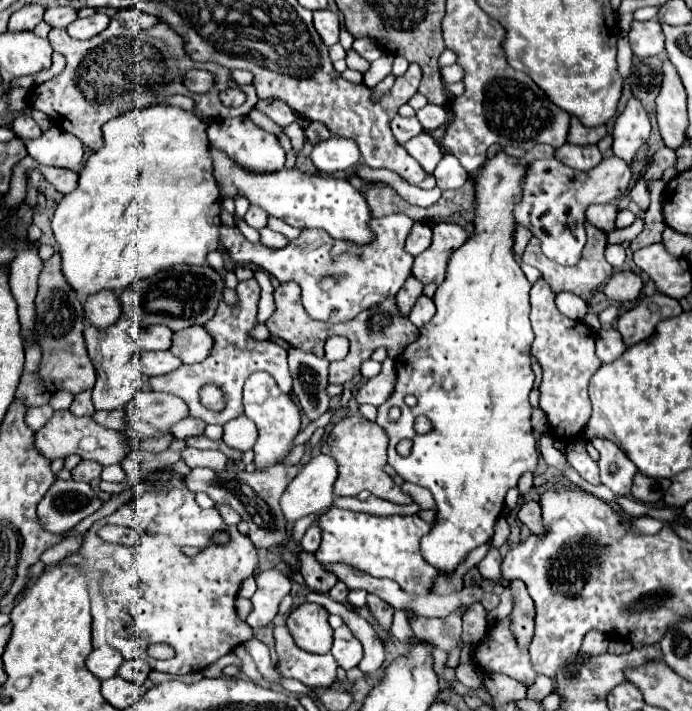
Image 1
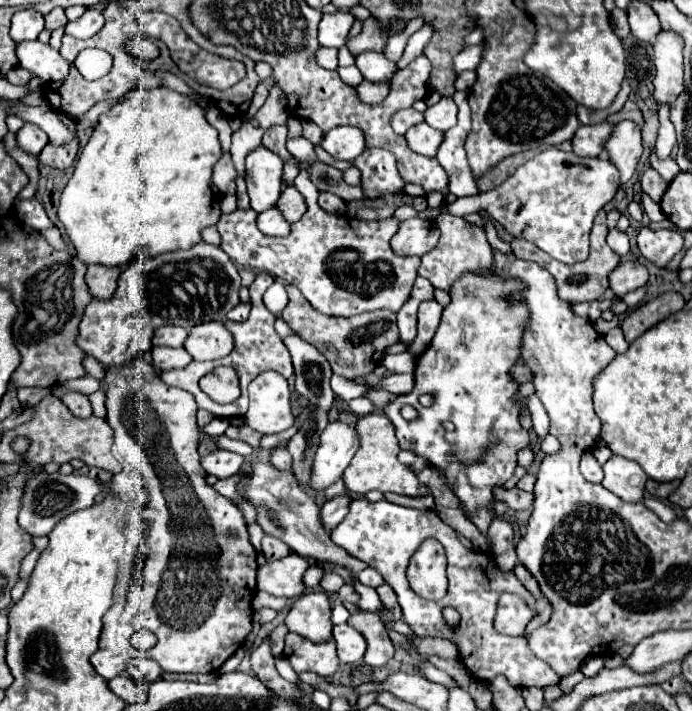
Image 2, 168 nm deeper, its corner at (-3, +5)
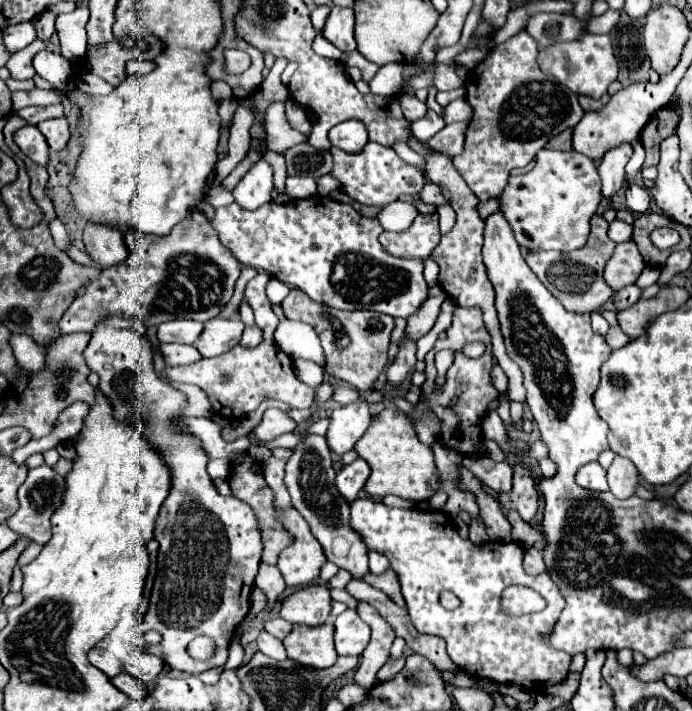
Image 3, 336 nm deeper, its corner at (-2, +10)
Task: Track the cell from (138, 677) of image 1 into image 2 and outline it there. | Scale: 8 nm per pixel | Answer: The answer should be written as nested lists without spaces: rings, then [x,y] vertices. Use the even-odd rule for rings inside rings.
[[[135,657],[135,659],[131,659],[129,665],[127,665],[127,673],[129,673],[137,683],[153,683],[153,681],[159,679],[161,667],[159,667],[159,663],[155,663],[153,659]]]

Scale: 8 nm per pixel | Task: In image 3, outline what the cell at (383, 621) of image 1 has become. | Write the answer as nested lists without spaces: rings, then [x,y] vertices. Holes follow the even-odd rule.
[[[388,568],[384,574],[372,574],[372,572],[368,572],[362,580],[368,582],[370,586],[374,586],[374,588],[386,592],[390,596],[390,600],[394,600],[398,606],[402,606],[402,608],[406,606],[404,598],[402,598],[402,592],[400,592],[398,576],[396,576],[396,572],[392,568]]]

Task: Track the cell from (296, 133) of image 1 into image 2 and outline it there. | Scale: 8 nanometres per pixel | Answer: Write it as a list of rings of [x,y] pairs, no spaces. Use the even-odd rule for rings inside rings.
[[[297,135],[287,139],[287,151],[299,161],[295,187],[305,197],[305,215],[291,225],[291,233],[287,237],[263,235],[255,225],[257,213],[253,209],[237,209],[221,215],[217,223],[221,249],[241,267],[267,271],[285,283],[297,285],[311,307],[323,315],[351,317],[375,309],[389,309],[397,313],[411,293],[411,285],[421,263],[419,257],[395,255],[389,245],[401,221],[395,217],[387,217],[383,221],[361,221],[349,215],[329,217],[323,209],[319,209],[317,187],[311,181],[311,167],[317,161],[315,145],[303,135]]]

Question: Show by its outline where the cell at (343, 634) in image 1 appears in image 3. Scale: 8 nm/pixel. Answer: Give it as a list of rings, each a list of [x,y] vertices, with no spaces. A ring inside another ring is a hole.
[[[346,610],[336,618],[336,650],[342,656],[360,656],[370,640],[370,626],[360,620],[356,610]]]

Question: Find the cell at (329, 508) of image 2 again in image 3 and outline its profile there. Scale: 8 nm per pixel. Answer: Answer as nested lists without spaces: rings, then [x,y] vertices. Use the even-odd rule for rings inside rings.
[[[356,458],[352,464],[344,466],[336,476],[336,486],[346,496],[346,500],[354,500],[360,496],[360,490],[366,484],[366,478],[370,476],[370,468],[362,458]]]

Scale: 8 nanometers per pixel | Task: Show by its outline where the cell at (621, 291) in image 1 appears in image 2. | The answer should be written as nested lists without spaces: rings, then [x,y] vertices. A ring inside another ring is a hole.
[[[623,261],[609,273],[609,287],[617,297],[643,287],[649,279],[647,269],[637,261]]]

